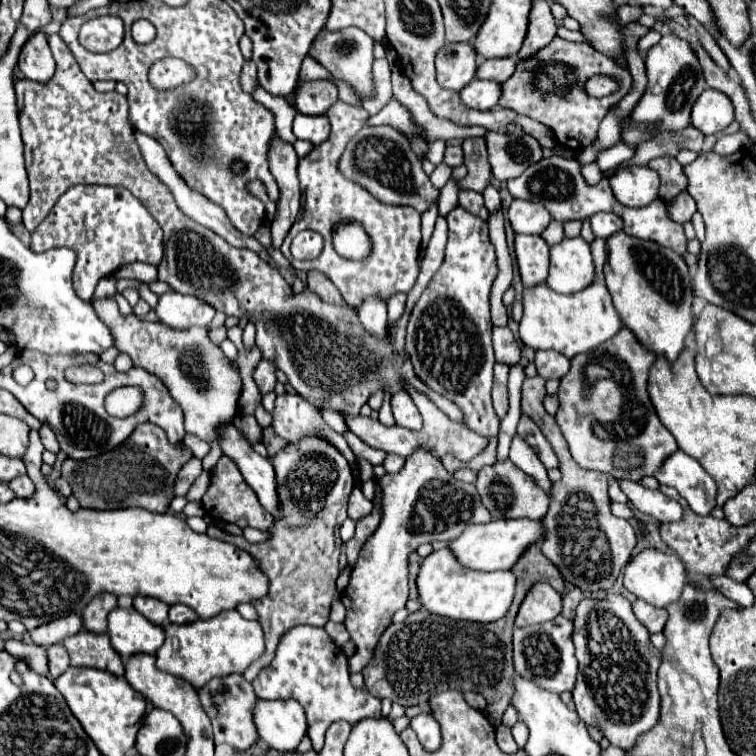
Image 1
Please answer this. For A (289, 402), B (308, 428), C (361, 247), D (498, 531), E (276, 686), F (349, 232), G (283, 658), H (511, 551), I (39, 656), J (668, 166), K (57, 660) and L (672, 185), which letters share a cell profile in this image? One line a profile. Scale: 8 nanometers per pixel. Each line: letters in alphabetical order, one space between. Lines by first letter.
A B
C F
D H
E G
I
J L
K

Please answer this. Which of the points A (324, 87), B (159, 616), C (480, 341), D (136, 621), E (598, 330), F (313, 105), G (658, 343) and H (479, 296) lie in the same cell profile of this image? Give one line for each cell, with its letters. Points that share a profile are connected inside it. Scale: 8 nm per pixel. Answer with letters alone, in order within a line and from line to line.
A F
B
C H
D
E
G

